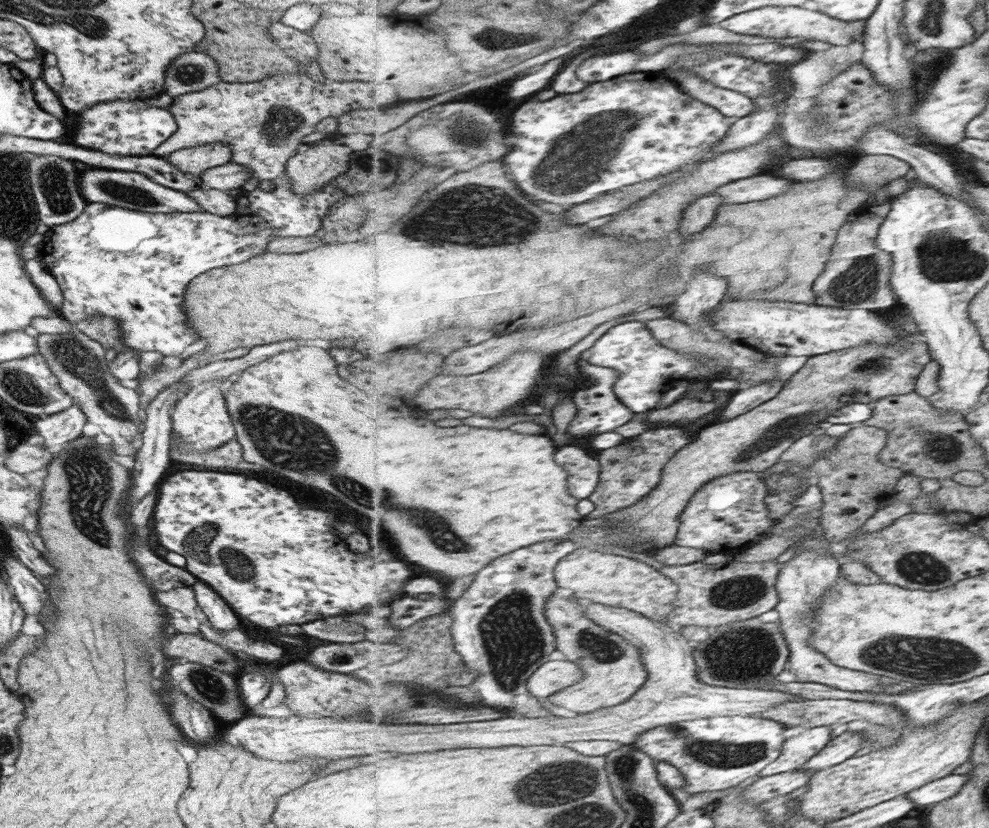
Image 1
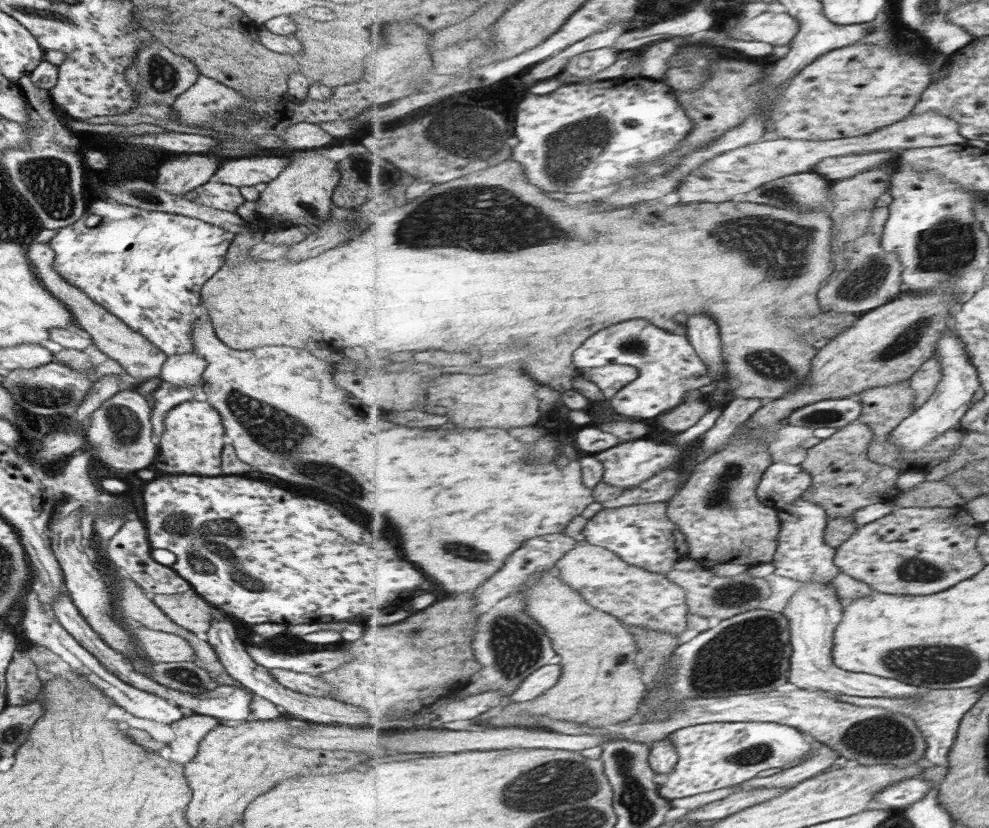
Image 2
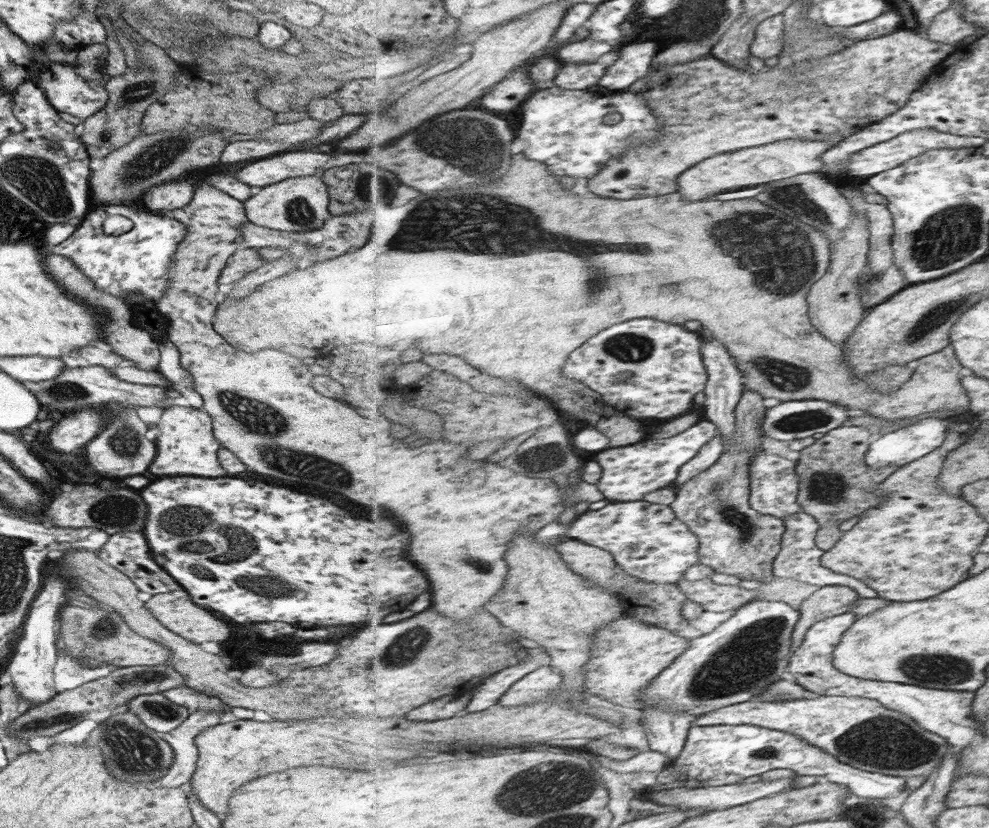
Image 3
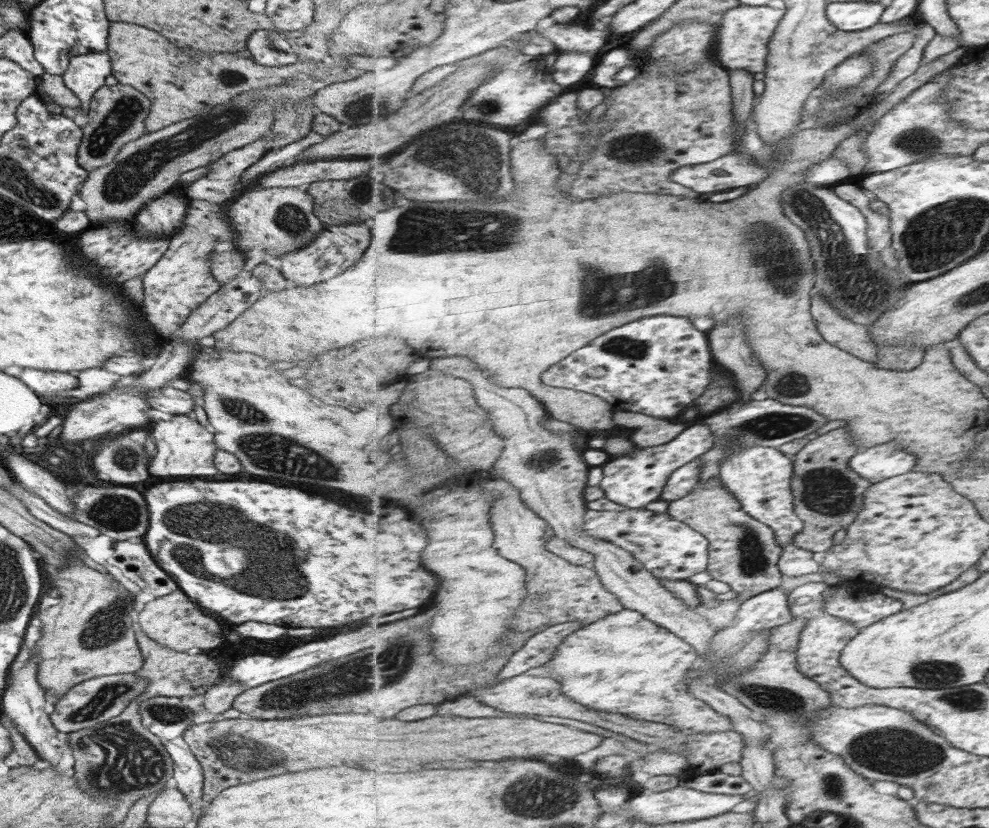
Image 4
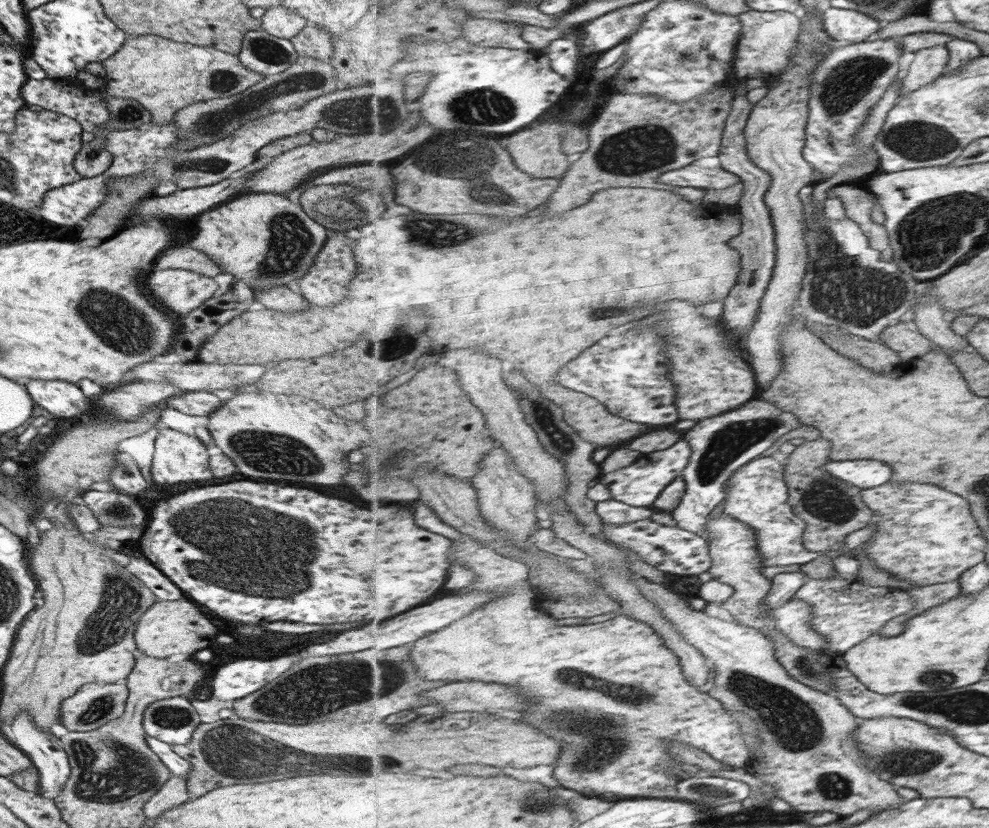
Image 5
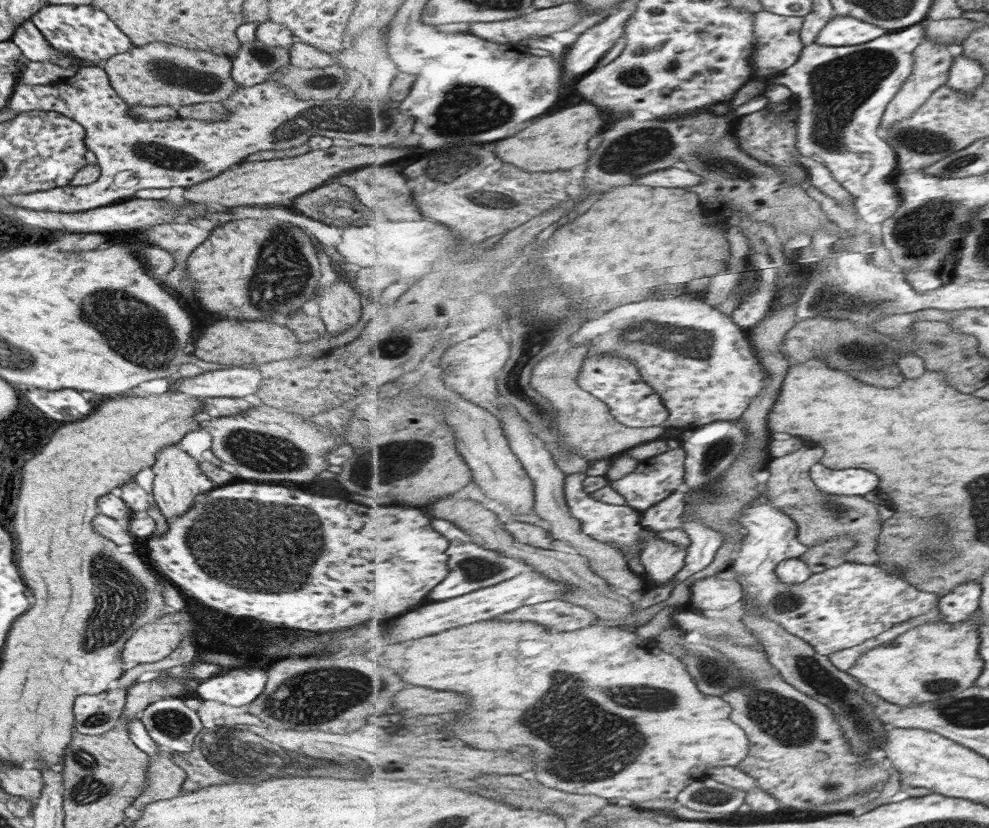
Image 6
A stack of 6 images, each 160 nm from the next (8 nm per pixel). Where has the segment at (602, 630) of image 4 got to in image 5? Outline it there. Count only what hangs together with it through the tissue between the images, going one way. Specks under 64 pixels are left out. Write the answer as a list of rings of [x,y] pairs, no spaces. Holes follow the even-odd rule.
[[[463,535],[459,544],[453,544],[450,550],[451,564],[463,562],[476,574],[476,581],[470,590],[492,592],[496,597],[479,610],[471,612],[467,618],[461,618],[459,622],[441,628],[441,632],[429,634],[415,642],[411,658],[419,668],[419,676],[431,681],[439,678],[501,682],[521,688],[525,696],[539,696],[539,700],[543,700],[543,708],[539,708],[539,712],[527,712],[525,720],[519,721],[543,728],[548,735],[565,742],[563,756],[557,758],[553,770],[553,778],[562,787],[579,790],[579,793],[587,796],[613,794],[627,798],[649,798],[651,790],[677,784],[667,772],[681,768],[681,762],[667,754],[671,740],[697,746],[730,768],[745,768],[749,763],[752,754],[745,744],[740,723],[724,708],[722,701],[708,693],[708,689],[695,687],[687,680],[679,655],[647,621],[624,613],[602,623],[567,626],[535,606],[539,594],[531,590],[527,583],[527,564],[502,556],[469,535]]]

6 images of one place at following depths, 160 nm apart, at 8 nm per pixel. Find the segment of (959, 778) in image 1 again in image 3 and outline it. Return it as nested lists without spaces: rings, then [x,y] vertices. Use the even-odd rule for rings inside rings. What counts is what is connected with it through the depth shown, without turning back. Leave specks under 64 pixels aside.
[[[742,724],[706,727],[692,726],[681,755],[665,771],[657,775],[656,783],[651,787],[651,790],[661,792],[677,788],[701,789],[704,787],[731,785],[741,783],[745,779],[757,778],[760,774],[773,769],[790,769],[797,775],[827,777],[828,781],[843,784],[851,791],[852,795],[861,798],[891,798],[905,792],[905,784],[907,784],[905,782],[906,778],[903,778],[903,776],[865,772],[843,764],[843,762],[837,760],[837,757],[828,754],[822,748],[807,742],[795,733],[758,727],[752,724]]]

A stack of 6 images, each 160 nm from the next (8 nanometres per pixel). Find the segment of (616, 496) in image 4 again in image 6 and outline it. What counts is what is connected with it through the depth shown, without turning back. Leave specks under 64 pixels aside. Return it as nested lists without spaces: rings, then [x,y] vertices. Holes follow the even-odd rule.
[[[669,450],[661,456],[661,458],[649,458],[647,462],[643,462],[635,472],[627,474],[621,480],[611,482],[611,486],[625,496],[627,505],[632,506],[638,511],[645,512],[652,506],[659,504],[668,496],[671,496],[676,490],[685,488],[685,473],[686,473],[686,450]],[[661,462],[661,464],[659,464]]]

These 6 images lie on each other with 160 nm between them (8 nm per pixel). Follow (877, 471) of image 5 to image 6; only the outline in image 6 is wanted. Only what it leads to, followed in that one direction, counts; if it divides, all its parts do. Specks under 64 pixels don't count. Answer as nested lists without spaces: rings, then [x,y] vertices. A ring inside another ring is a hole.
[[[824,462],[811,468],[812,479],[823,493],[829,495],[873,494],[881,486],[882,477],[877,473],[862,468],[832,469]]]

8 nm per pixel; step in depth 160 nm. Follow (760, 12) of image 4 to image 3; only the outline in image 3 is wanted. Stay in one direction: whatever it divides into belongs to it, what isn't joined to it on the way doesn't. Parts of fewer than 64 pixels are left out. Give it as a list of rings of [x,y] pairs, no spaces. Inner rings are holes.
[[[771,15],[764,20],[756,30],[751,50],[753,56],[767,60],[770,56],[779,56],[783,50],[786,27],[783,25],[783,15]]]

